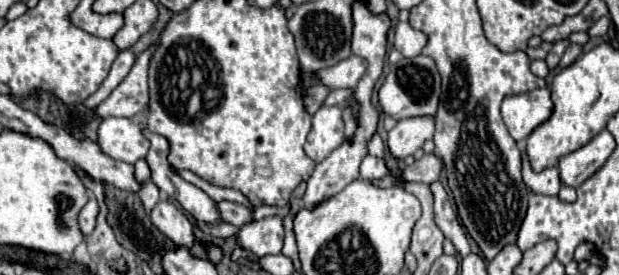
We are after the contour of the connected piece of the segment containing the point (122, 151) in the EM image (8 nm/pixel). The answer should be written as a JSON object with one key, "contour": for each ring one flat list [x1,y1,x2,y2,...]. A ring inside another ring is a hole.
{"contour":[[106,117,98,129,100,149,112,157,126,163,136,163,146,157,150,141,142,135,138,123,126,117]]}

